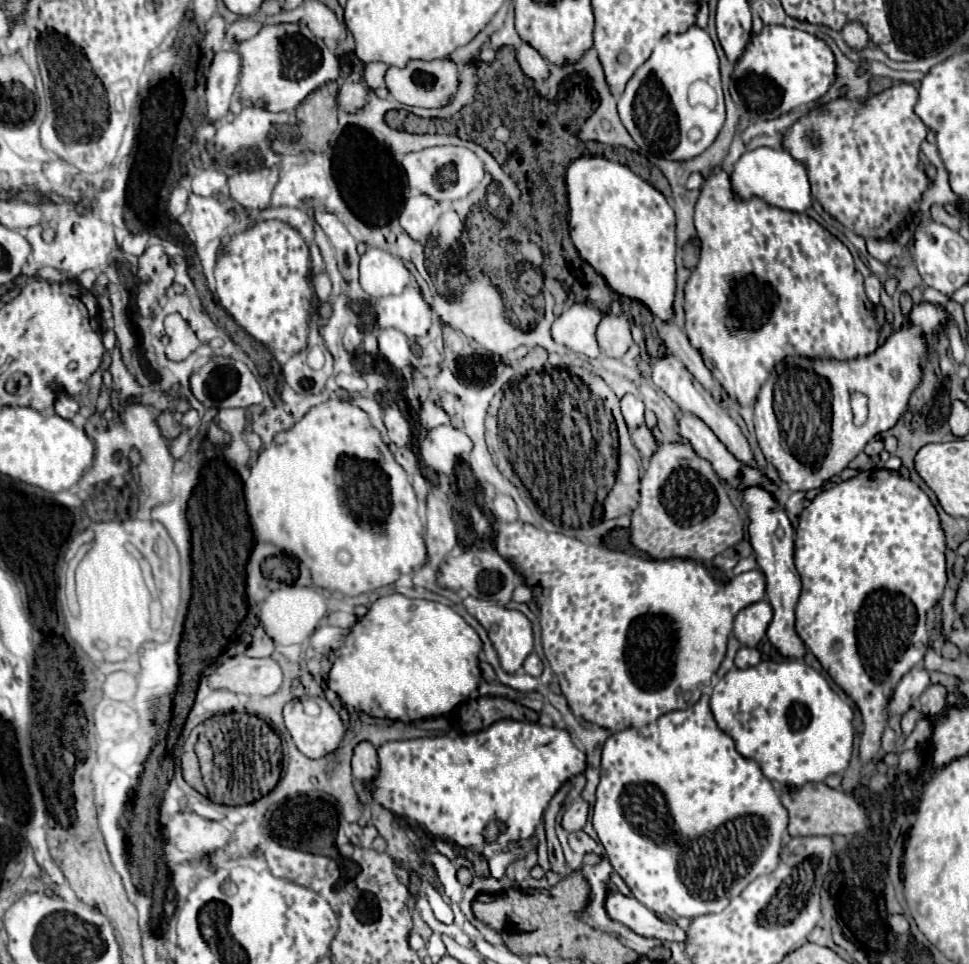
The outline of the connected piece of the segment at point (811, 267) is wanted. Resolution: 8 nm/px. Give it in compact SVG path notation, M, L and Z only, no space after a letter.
M715 172L709 174L701 186L701 196L697 200L695 206L695 228L699 232L699 240L701 240L701 258L697 262L697 266L693 268L687 284L685 284L685 332L687 338L691 342L693 348L697 348L703 356L705 366L713 372L713 376L719 380L723 392L735 400L741 406L753 406L759 394L759 388L763 386L763 382L767 380L767 376L773 372L775 364L781 362L785 356L803 356L803 358L835 358L835 360L851 360L857 356L867 356L871 352L875 352L877 338L879 338L879 326L871 314L871 310L867 308L867 296L863 290L863 276L861 272L855 268L853 258L849 254L849 250L845 248L845 244L841 240L837 240L831 232L827 232L821 224L817 224L813 218L809 218L807 214L797 214L797 212L787 212L781 208L771 208L767 202L759 200L759 198L751 198L751 200L735 200L733 192L731 192L731 184L729 184L729 174L727 172Z

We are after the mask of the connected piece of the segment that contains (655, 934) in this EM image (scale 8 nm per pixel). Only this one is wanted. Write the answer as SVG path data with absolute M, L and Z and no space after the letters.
M609 888L605 898L605 910L611 920L621 922L631 928L635 934L645 938L657 938L663 942L683 942L685 930L681 930L675 922L663 922L655 912L643 906L633 896L623 896L615 888Z

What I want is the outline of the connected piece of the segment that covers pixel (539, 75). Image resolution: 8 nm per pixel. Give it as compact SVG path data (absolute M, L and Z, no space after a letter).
M525 42L517 48L517 60L521 64L523 74L533 82L541 82L549 76L549 64L545 62L545 58Z

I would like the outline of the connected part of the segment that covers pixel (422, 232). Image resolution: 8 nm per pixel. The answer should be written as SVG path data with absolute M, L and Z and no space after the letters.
M411 196L399 216L401 228L417 242L425 242L441 216L441 206L429 196Z

